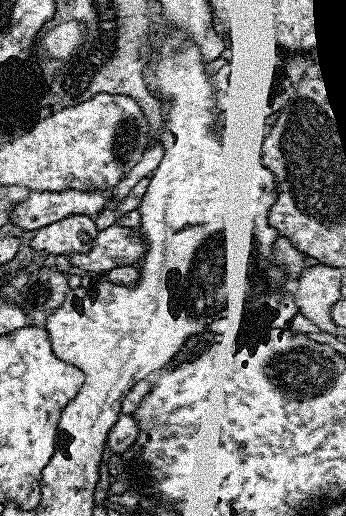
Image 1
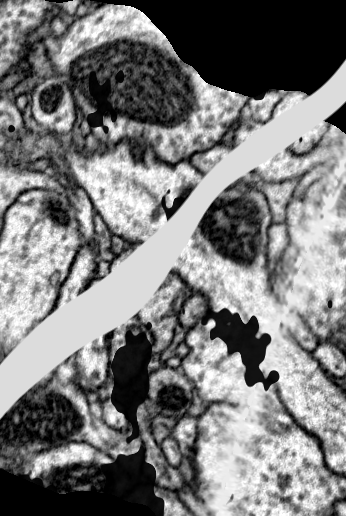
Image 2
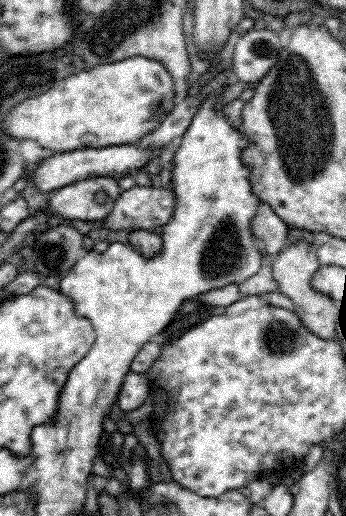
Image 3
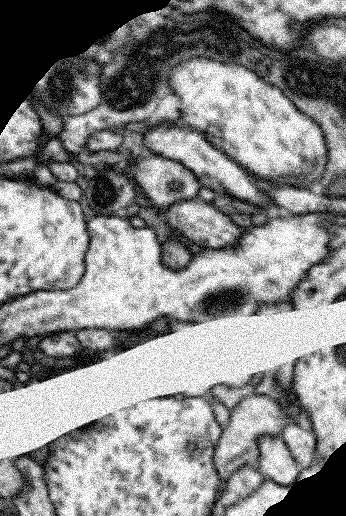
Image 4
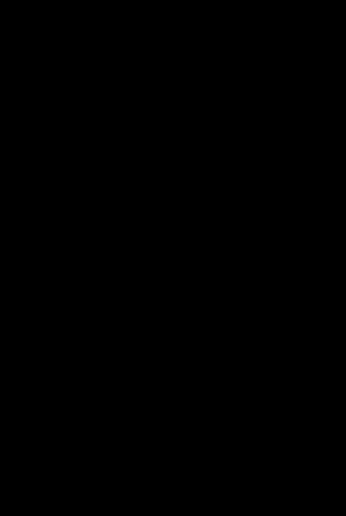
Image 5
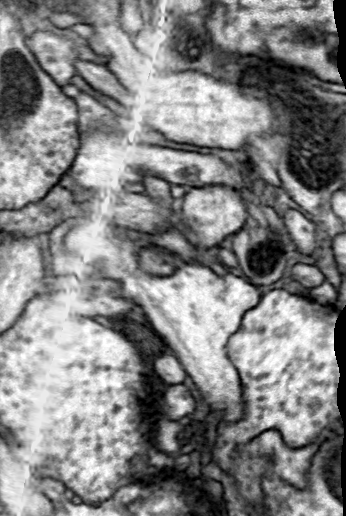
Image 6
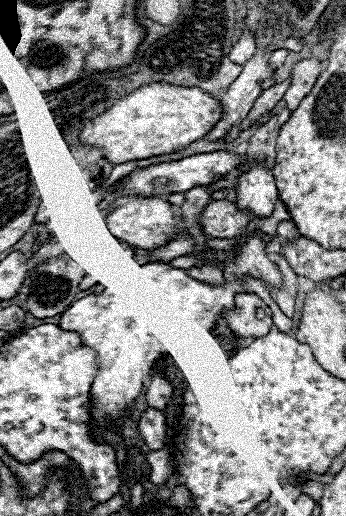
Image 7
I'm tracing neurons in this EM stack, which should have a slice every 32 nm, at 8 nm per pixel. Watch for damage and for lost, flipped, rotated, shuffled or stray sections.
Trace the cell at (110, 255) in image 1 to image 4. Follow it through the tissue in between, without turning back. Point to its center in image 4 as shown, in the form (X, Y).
(198, 220)

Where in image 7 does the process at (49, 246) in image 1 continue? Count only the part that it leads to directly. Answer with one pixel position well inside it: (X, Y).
(144, 222)

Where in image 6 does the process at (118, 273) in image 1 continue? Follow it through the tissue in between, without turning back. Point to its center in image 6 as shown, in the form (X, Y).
(155, 262)

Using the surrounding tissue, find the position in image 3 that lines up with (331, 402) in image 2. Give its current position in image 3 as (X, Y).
(93, 409)

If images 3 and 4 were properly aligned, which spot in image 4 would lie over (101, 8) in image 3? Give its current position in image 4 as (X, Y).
(322, 51)

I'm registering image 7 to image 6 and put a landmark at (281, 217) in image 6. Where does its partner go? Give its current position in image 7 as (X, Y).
(30, 257)

